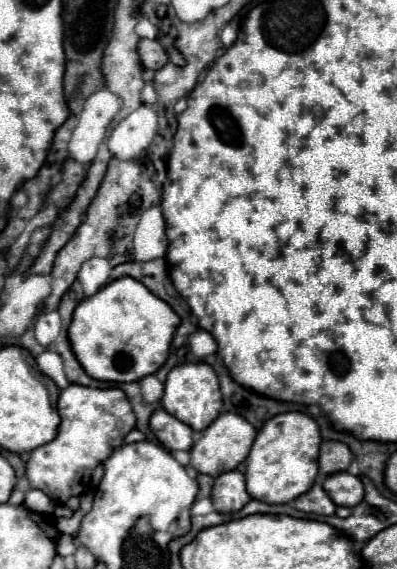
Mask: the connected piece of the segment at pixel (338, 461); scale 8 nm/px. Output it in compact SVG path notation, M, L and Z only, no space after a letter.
M341 441L321 443L321 453L319 453L319 473L321 475L347 471L351 461L353 461L353 453L345 443Z

